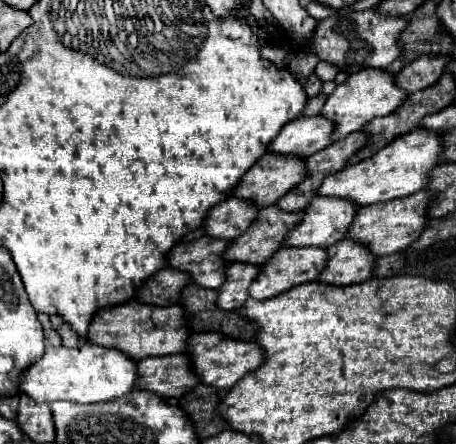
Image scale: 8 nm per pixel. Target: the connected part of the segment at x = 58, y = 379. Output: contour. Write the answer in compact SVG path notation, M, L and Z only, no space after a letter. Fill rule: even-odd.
M80 344L76 348L48 346L44 356L24 372L24 378L20 378L20 390L30 394L36 402L68 400L74 404L94 404L132 394L138 378L138 362L120 350L96 344Z

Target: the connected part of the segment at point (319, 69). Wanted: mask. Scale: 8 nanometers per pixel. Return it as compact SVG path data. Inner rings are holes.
M318 62L318 66L316 66L316 76L318 76L322 82L334 80L336 74L338 74L338 66L334 66L334 64L330 64L330 62Z

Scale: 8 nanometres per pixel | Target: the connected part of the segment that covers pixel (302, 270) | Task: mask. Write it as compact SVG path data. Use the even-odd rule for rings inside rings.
M284 246L270 262L262 266L260 276L250 286L250 296L256 300L270 300L304 282L318 280L328 262L324 248L294 248Z

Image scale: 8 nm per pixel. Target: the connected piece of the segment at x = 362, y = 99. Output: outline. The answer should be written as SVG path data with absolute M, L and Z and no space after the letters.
M368 68L352 74L346 82L338 84L338 88L328 96L322 116L334 120L334 140L346 138L346 134L352 134L354 130L362 130L364 124L368 124L376 116L388 116L394 110L398 110L404 100L408 98L406 90L398 88L394 84L394 74L378 68Z

